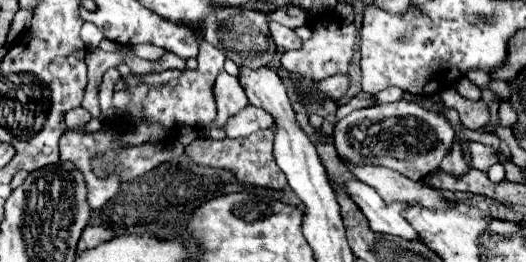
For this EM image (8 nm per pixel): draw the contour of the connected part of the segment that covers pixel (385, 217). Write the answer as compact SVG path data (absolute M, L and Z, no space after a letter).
M349 180L343 188L361 208L363 216L369 220L371 230L381 234L393 234L405 240L419 240L417 232L401 214L405 208L401 202L383 202L383 198L369 184L363 184L359 180Z

